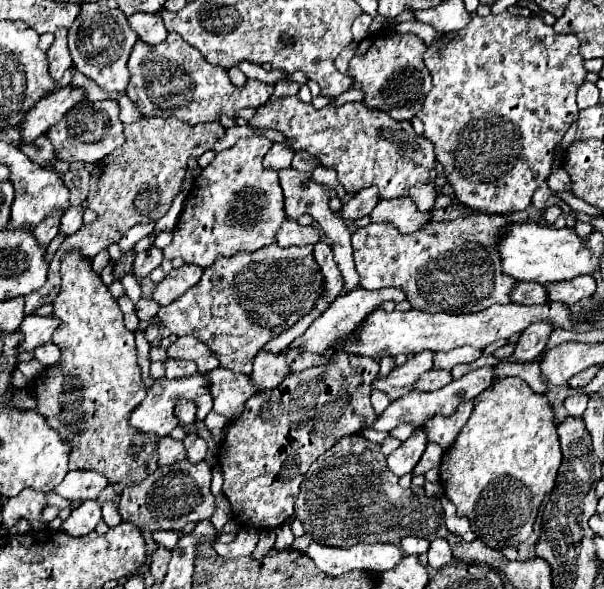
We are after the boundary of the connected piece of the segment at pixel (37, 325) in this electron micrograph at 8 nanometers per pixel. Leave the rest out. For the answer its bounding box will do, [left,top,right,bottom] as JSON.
[17,315,59,353]

